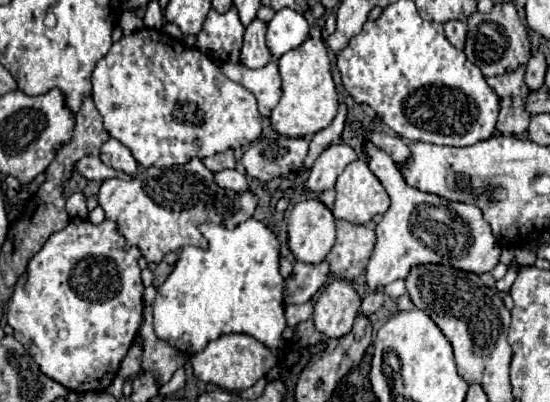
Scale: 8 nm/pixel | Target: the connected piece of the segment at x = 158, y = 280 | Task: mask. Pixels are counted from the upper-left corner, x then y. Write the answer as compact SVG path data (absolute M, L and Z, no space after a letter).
M171 252L171 254L167 254L167 256L157 264L157 268L155 268L155 272L153 272L153 274L155 274L155 280L153 280L153 286L155 286L155 288L157 288L159 284L163 284L163 280L171 274L175 262L177 262L177 254Z

